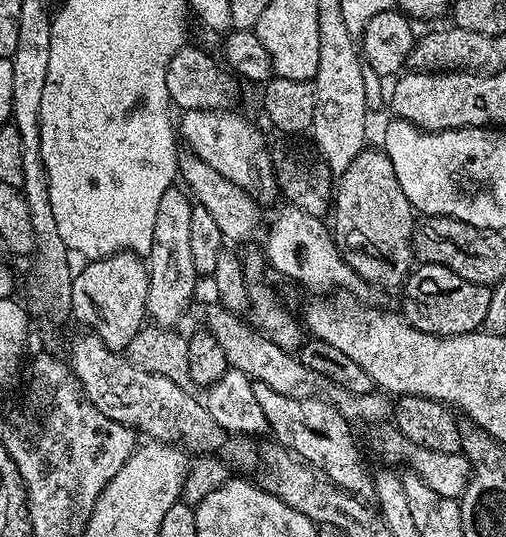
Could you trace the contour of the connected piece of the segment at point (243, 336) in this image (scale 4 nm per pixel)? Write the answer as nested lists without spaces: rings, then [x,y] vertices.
[[[213,301],[213,304],[205,311],[205,323],[203,323],[204,330],[213,334],[214,339],[222,346],[228,366],[232,370],[247,373],[250,379],[266,383],[268,387],[275,389],[275,393],[283,393],[287,397],[296,399],[320,397],[326,403],[330,403],[344,419],[349,420],[353,425],[358,425],[357,423],[381,425],[390,418],[391,403],[384,394],[360,395],[357,391],[349,391],[353,389],[340,383],[334,383],[332,379],[323,377],[318,371],[307,369],[296,354],[275,345],[275,341],[271,341],[260,331],[251,329],[248,322],[245,324],[240,319],[238,314],[221,306],[220,302]]]

